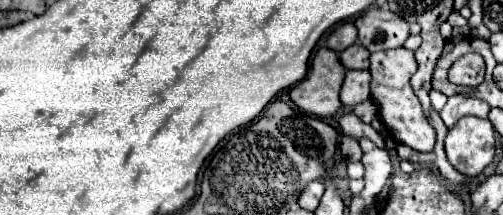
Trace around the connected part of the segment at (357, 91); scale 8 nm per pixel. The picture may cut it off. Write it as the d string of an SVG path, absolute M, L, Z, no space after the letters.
M348 70L340 100L344 106L356 106L362 100L370 98L370 72L368 70Z

